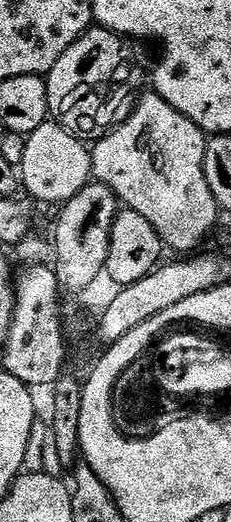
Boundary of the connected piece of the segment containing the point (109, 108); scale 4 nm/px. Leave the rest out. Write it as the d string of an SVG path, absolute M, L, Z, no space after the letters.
M89 29L60 56L45 76L50 117L69 133L84 140L98 140L134 112L137 94L123 90L119 83L131 86L135 82L135 66L131 63L131 50L126 45L130 46L111 30Z

